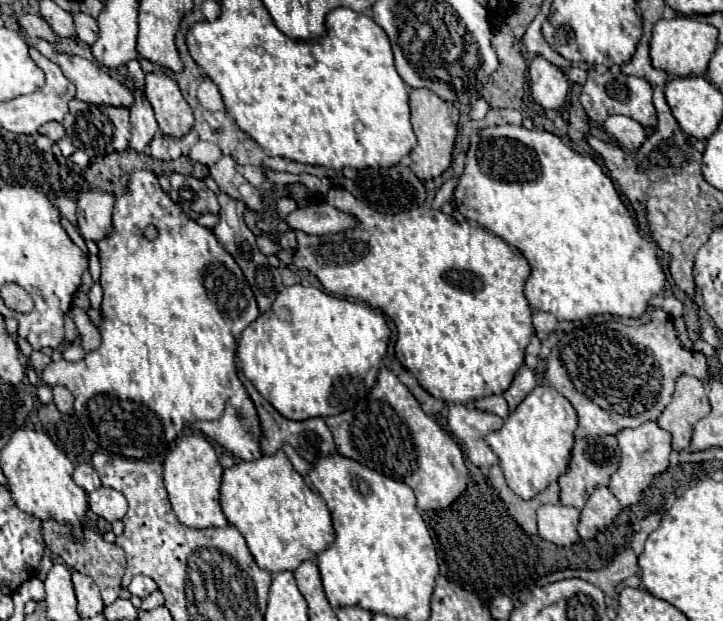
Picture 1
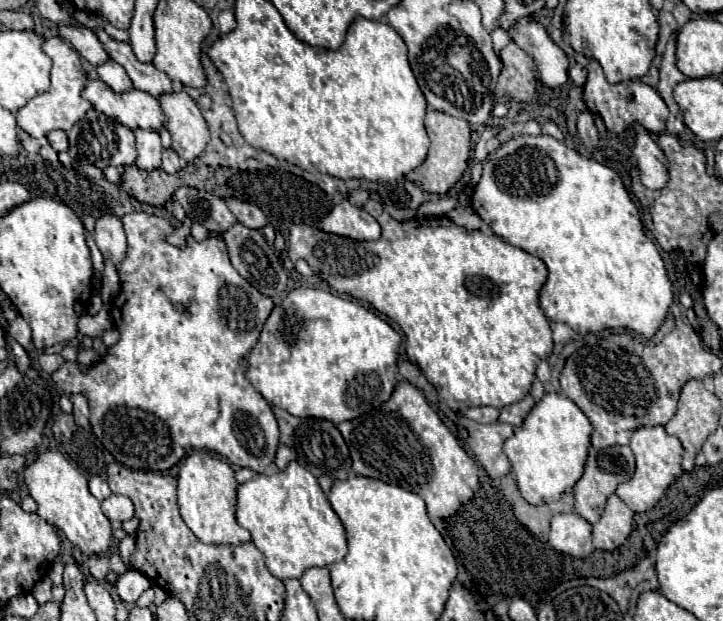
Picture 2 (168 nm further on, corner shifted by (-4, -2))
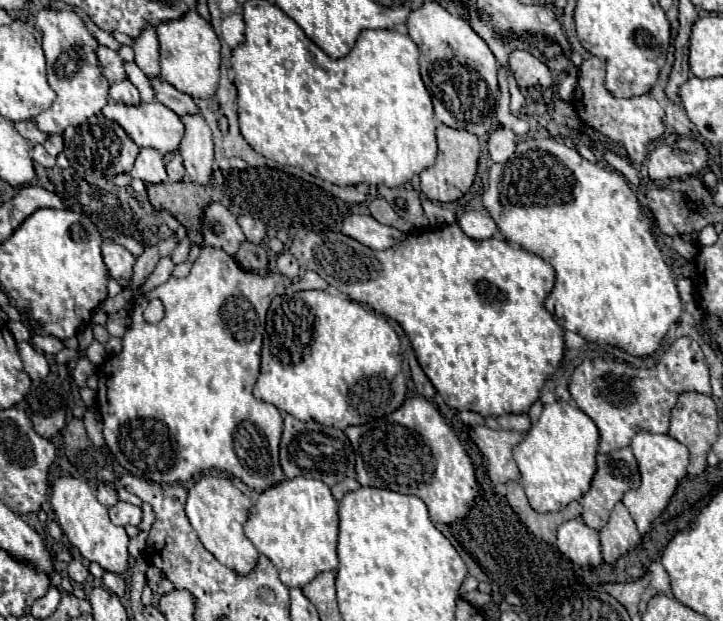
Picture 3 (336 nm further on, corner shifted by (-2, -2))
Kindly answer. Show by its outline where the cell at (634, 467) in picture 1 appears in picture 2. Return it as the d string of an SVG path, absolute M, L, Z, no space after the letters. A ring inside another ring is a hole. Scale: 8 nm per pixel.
M662 425L656 427L644 427L636 429L632 439L630 439L630 449L636 457L636 471L634 475L626 481L620 483L616 489L616 495L634 511L634 513L644 513L652 509L658 499L664 495L668 485L682 473L680 461L682 461L682 445L678 437L668 435Z

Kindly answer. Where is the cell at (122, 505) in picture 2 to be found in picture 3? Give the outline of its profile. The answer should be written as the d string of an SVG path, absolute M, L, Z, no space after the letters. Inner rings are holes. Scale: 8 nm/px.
M118 501L114 507L110 507L110 519L114 525L134 525L138 527L142 521L142 509L124 501Z

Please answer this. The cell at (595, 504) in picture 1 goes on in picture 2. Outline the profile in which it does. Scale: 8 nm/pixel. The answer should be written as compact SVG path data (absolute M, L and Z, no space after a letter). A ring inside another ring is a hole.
M610 495L598 523L592 525L594 547L606 551L620 547L632 531L632 517L634 513L628 509L628 505L618 495Z

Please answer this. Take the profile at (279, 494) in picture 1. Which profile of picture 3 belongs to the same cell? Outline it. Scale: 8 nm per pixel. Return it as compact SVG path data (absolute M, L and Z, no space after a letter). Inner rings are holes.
M296 477L296 479L286 479L278 483L276 487L264 491L262 495L254 499L254 507L252 507L248 523L244 525L244 531L246 531L246 537L252 541L252 545L258 549L258 553L268 557L270 563L278 569L280 581L286 583L288 587L304 587L318 573L338 569L338 555L336 555L338 501L332 497L330 487L324 485L322 481Z

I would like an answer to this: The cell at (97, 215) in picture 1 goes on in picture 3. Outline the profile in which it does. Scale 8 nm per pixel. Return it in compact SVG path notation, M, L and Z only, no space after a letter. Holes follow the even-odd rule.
M104 243L102 245L102 257L104 263L108 267L110 277L120 285L120 287L128 287L130 279L132 279L132 267L134 267L134 255L124 249L118 243Z

